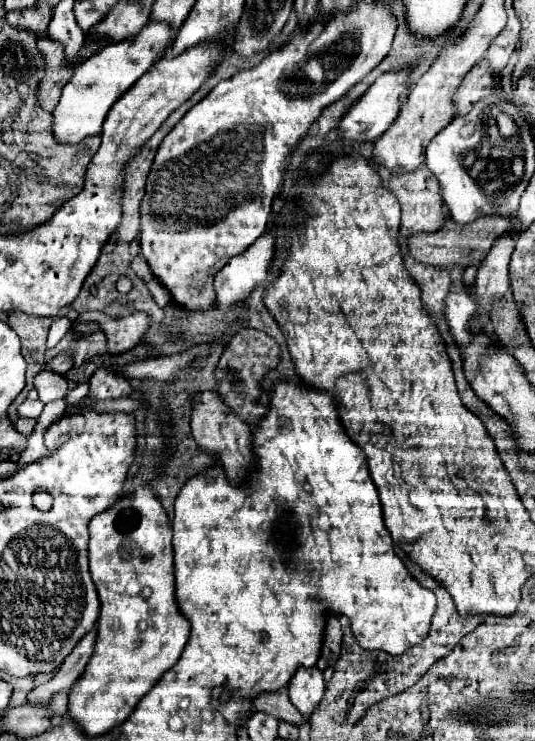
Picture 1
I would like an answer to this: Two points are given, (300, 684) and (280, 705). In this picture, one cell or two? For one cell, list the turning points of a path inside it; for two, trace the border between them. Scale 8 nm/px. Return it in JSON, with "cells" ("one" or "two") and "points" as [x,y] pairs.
{"cells":"two","points":[[287,689],[291,703],[293,703],[293,705],[298,709],[298,712],[301,713],[301,715],[307,721]]}

